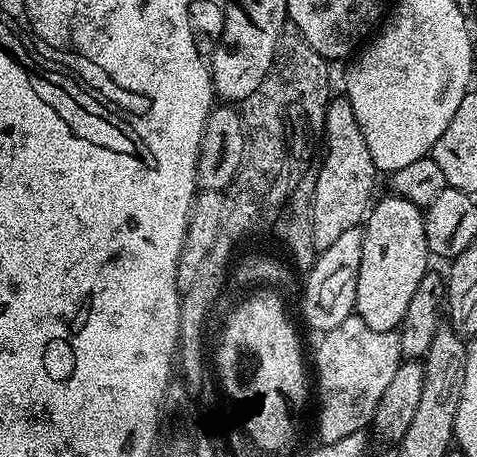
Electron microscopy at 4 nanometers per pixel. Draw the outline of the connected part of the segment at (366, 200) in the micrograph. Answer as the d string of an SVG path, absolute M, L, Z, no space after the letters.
M346 96L333 97L326 108L324 133L322 135L322 150L325 150L324 163L320 171L315 171L314 184L314 240L317 251L330 248L334 240L338 240L349 228L360 226L373 205L372 189L376 186L378 171L375 160L370 156L370 148L366 148L366 136L362 136L362 128L354 116L354 108Z

